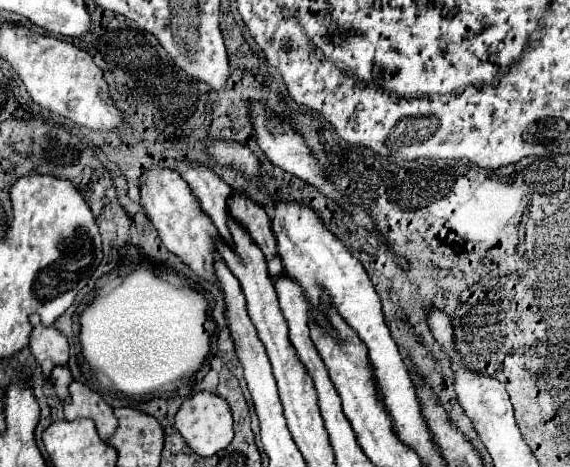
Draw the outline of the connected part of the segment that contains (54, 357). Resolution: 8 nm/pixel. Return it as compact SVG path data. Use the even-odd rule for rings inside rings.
M33 320L33 334L29 348L37 362L43 368L43 376L49 378L55 366L65 366L69 362L69 342L67 338L53 326L43 326L39 320Z

